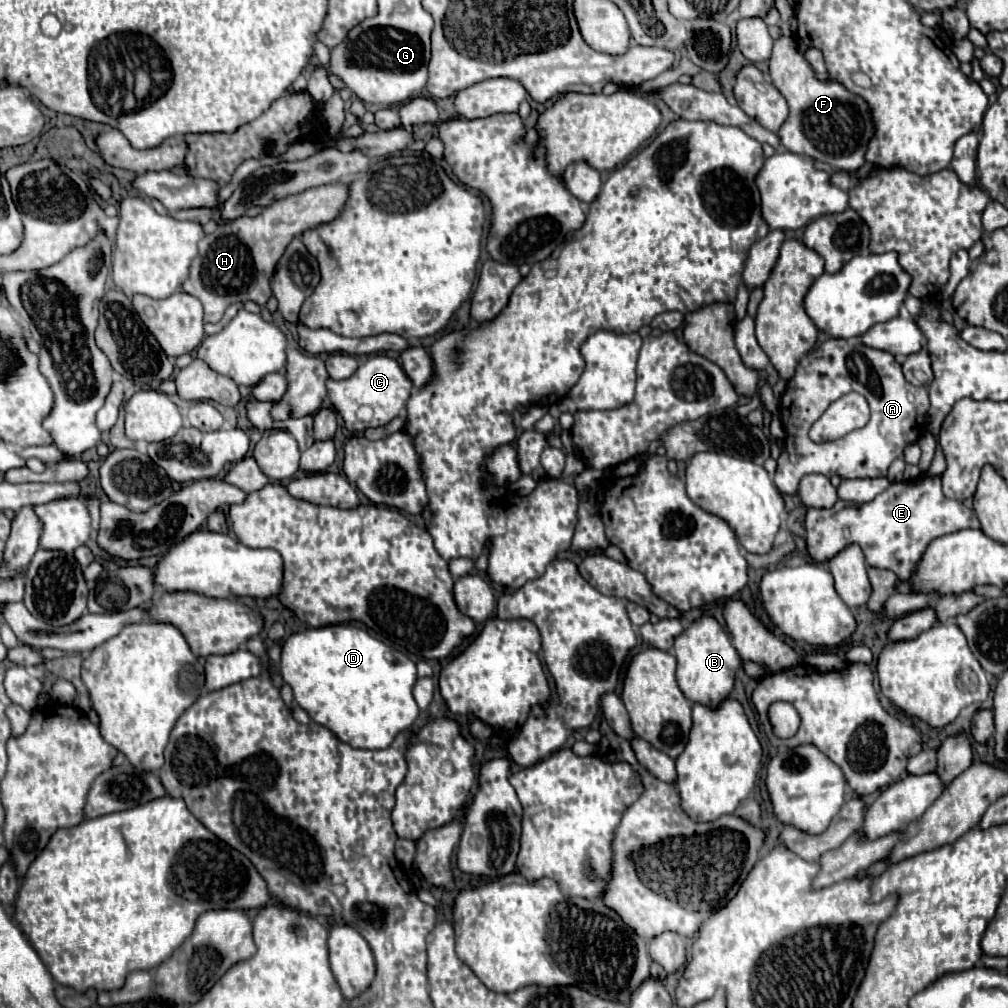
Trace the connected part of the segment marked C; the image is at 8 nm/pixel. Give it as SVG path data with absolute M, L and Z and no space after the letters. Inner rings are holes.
M374 355L366 363L362 363L350 379L344 379L344 381L328 379L326 389L328 389L328 397L332 401L332 407L342 415L346 429L352 431L352 433L362 433L368 427L388 425L394 417L398 417L398 413L406 407L412 383L404 375L398 359L392 359L392 357L386 357L386 355ZM364 405L370 407L372 413L374 413L372 419L366 421L366 423L356 417L358 409L364 407Z

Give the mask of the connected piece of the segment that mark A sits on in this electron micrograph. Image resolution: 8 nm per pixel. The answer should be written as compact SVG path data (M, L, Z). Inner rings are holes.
M828 339L800 361L796 375L788 381L788 387L786 387L784 395L780 397L780 417L782 417L786 437L784 437L784 451L778 459L778 467L774 473L774 483L780 489L780 493L796 495L800 479L810 473L822 473L826 477L840 475L844 479L886 477L890 463L898 457L902 457L904 447L918 441L918 437L922 435L922 423L926 423L928 409L930 409L928 389L908 383L902 375L902 365L894 359L894 355L890 355L888 351L868 347L860 339L840 339L840 341ZM850 391L856 391L866 397L866 401L870 405L870 413L872 413L870 421L862 429L856 429L838 441L814 443L808 437L812 423L820 419L820 415L828 409L830 403L834 403L836 399L840 399L842 395L846 395Z

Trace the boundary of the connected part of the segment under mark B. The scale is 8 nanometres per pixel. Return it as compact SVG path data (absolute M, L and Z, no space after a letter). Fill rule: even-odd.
M702 615L688 629L684 629L682 635L678 635L674 641L672 653L678 659L678 687L690 701L716 707L722 699L728 697L734 685L736 669L740 667L740 657L732 647L724 627L714 617Z

